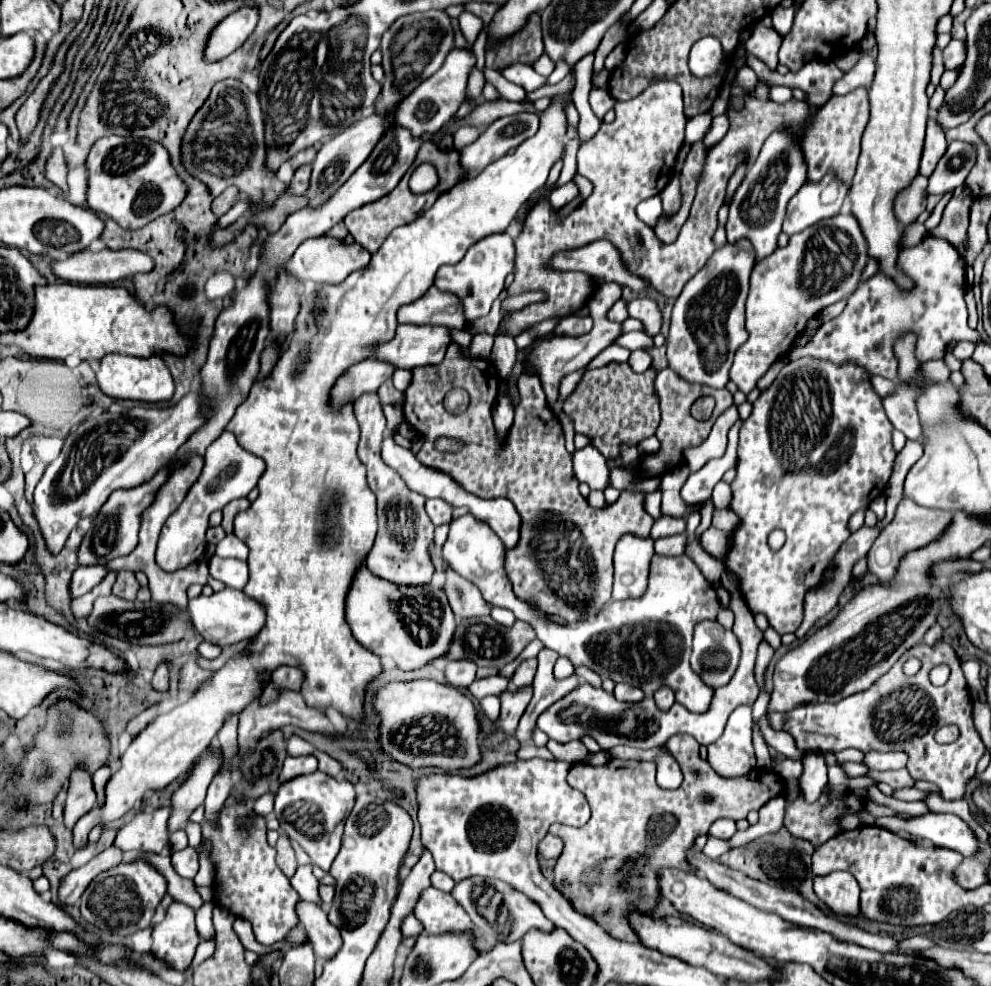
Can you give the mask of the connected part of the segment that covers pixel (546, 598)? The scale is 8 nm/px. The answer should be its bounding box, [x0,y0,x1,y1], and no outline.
[404,340,652,622]

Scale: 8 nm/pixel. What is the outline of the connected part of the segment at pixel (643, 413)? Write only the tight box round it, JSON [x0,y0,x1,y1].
[564,362,660,458]

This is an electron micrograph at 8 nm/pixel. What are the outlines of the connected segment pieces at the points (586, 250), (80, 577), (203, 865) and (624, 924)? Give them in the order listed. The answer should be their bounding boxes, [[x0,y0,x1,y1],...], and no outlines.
[[552,240,648,294],[70,568,106,598],[194,856,214,886],[549,734,786,942]]

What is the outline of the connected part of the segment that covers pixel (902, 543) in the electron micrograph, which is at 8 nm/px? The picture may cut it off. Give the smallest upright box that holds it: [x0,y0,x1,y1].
[866,498,952,582]

